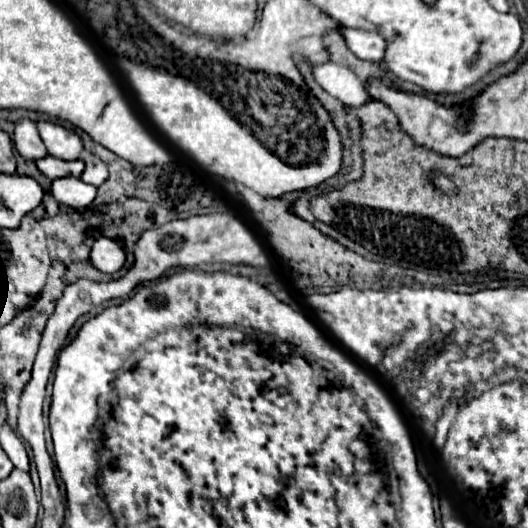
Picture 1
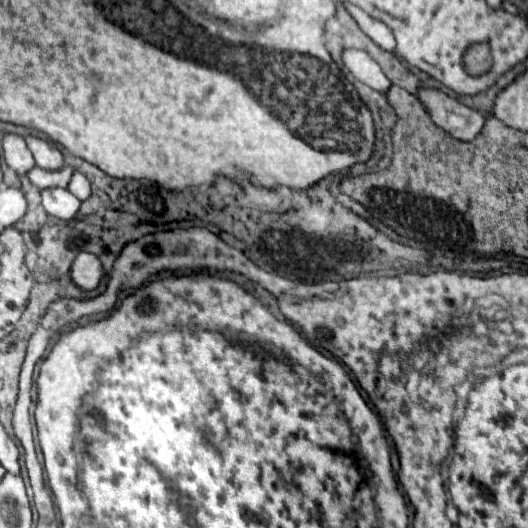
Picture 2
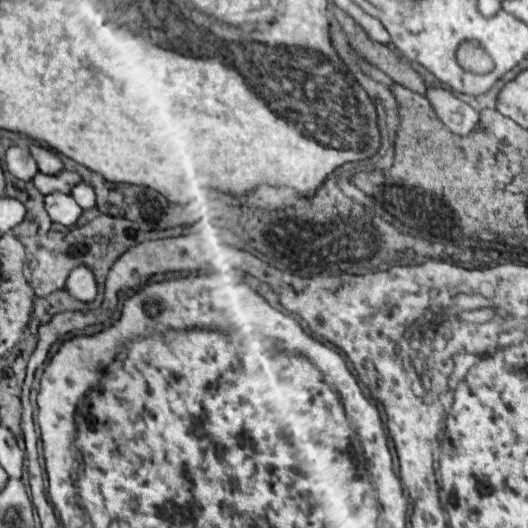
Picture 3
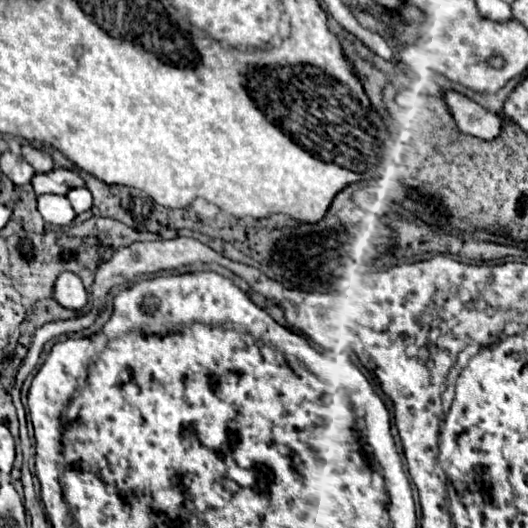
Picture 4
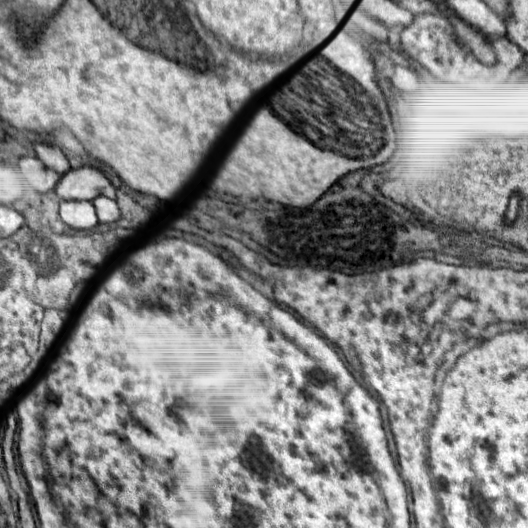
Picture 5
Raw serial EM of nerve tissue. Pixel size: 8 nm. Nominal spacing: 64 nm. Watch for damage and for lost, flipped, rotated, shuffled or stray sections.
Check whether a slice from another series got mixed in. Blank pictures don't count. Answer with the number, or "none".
none

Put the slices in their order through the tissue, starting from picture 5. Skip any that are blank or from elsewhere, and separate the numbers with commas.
5, 4, 3, 2, 1

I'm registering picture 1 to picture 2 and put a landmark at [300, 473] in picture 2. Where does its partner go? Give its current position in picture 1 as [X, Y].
[318, 459]

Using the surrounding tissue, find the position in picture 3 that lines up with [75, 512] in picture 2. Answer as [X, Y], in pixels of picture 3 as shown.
[79, 519]

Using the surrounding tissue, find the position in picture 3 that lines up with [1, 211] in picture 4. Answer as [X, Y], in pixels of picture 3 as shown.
[7, 209]

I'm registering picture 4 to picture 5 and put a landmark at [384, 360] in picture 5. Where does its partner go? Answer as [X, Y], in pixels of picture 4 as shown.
[395, 358]

